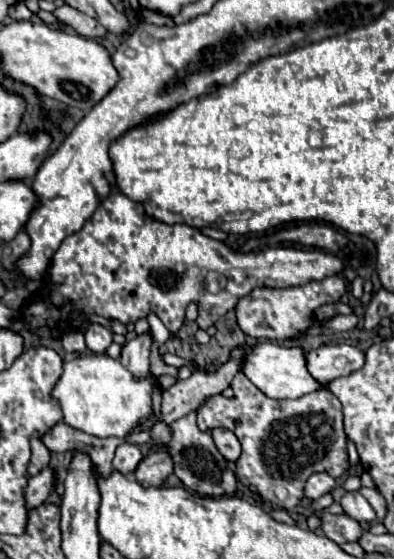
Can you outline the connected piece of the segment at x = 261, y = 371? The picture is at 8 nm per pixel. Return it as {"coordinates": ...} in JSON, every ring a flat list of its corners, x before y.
{"coordinates":[[256,343,254,351,246,355,246,367,242,369,248,379,272,399,298,399,322,385,306,369,306,351,302,347,282,347,276,343]]}

